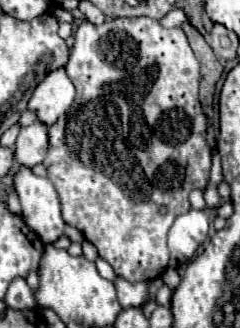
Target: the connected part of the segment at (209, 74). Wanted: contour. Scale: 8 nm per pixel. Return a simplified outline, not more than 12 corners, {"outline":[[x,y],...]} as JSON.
{"outline":[[191,23],[183,31],[201,61],[201,103],[211,117],[223,65]]}

